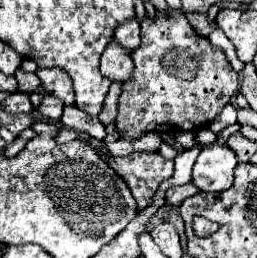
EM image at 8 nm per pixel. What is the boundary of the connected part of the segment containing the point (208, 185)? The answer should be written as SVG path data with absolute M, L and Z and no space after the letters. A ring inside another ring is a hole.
M207 144L193 166L193 184L203 192L221 192L233 184L233 168L237 166L235 154L229 146Z

